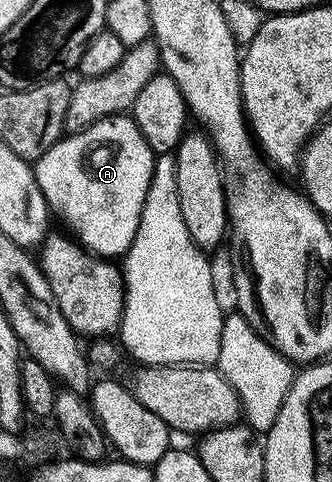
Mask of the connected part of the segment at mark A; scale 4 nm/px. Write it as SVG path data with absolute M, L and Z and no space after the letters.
M112 115L100 119L81 131L66 134L58 139L43 157L36 161L39 168L41 192L50 208L70 227L72 238L80 243L86 251L100 255L110 261L124 256L135 241L135 233L139 229L141 210L147 197L147 189L153 180L155 156L147 145L143 133L128 115Z

